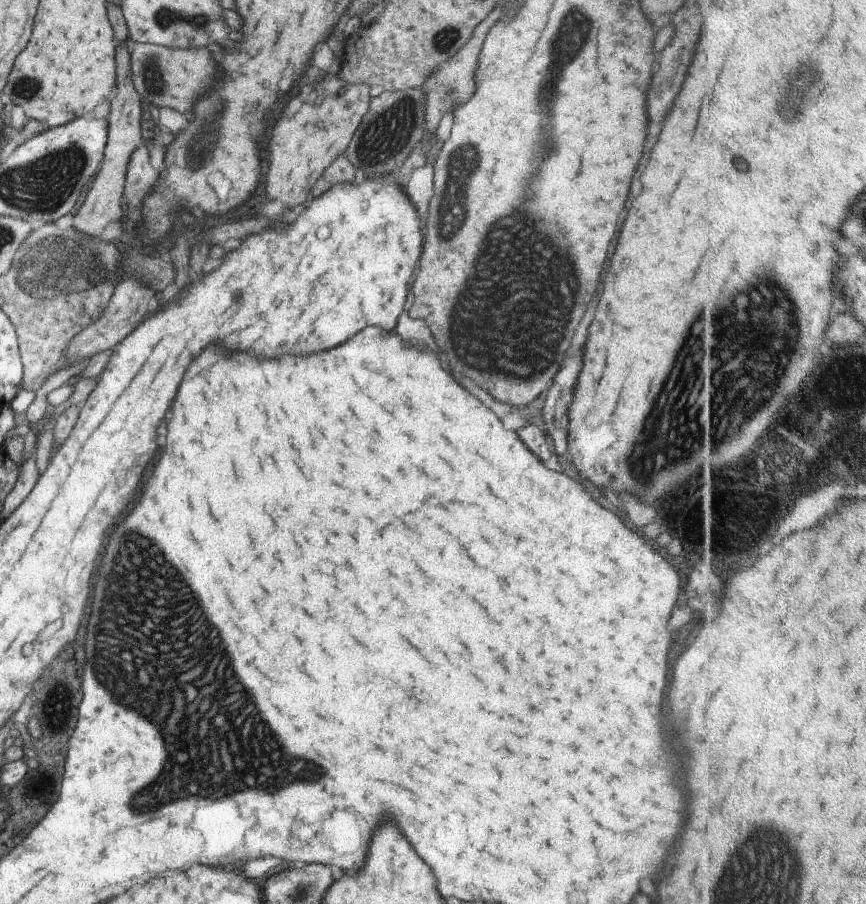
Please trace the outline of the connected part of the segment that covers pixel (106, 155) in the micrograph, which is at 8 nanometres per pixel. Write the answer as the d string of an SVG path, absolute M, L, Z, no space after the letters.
M116 44L115 65L116 65L116 86L114 96L109 102L109 116L106 124L106 143L102 152L97 172L92 176L87 184L87 193L81 206L73 216L72 227L79 233L89 234L89 236L99 236L107 222L117 220L121 216L121 204L119 198L123 196L123 174L126 171L126 164L129 154L137 148L141 140L139 124L141 119L140 98L133 88L131 79L131 66L129 52L125 44Z

